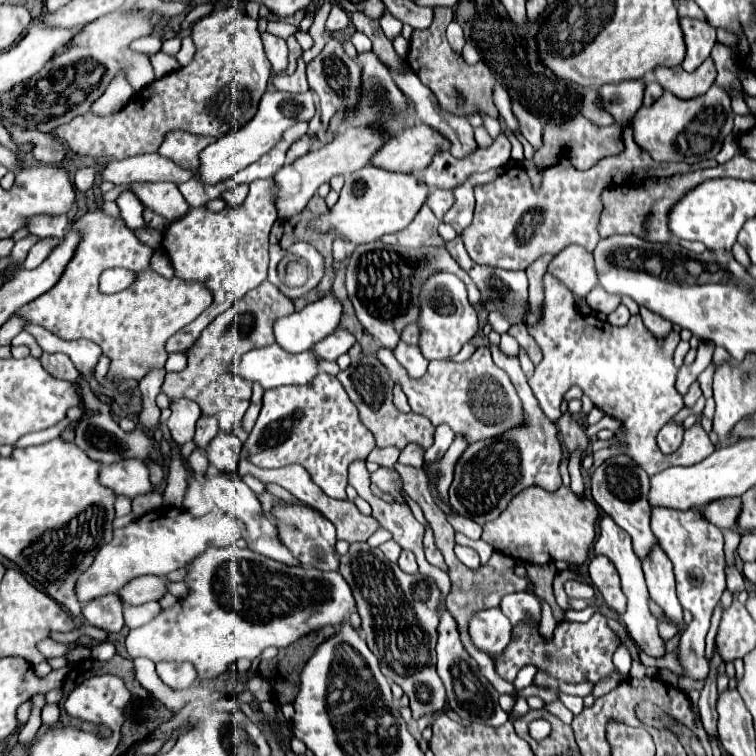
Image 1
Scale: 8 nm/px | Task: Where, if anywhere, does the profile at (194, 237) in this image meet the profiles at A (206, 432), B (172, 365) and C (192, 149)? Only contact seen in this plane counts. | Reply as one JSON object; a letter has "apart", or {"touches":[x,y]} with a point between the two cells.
{"A":"apart","B":{"touches":[176,351]},"C":"apart"}

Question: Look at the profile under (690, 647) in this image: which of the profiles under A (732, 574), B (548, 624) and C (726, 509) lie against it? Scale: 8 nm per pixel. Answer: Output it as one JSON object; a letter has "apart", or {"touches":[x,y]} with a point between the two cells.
{"A":{"touches":[724,576]},"B":"apart","C":{"touches":[709,521]}}

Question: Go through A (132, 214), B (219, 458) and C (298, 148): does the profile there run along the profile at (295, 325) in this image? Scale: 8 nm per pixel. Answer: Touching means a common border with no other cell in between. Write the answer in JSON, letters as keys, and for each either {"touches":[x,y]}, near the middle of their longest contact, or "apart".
{"A":"apart","B":"apart","C":"apart"}

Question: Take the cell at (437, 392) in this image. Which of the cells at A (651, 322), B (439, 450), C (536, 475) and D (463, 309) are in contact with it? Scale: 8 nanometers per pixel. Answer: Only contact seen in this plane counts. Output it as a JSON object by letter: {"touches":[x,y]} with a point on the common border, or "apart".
{"A":"apart","B":{"touches":[448,426]},"C":{"touches":[516,394]},"D":{"touches":[439,359]}}

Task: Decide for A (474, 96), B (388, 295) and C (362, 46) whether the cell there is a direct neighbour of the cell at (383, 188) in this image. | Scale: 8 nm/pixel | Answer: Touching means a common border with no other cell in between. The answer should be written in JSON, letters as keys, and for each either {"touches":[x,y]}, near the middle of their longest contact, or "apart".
{"A":"apart","B":{"touches":[367,242]},"C":"apart"}

